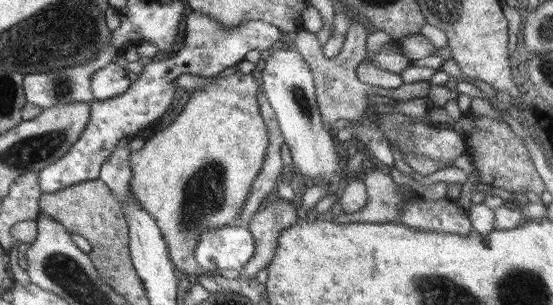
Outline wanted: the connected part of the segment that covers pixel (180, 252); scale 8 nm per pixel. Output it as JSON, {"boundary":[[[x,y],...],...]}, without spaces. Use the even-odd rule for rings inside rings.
{"boundary":[[[230,70],[203,78],[211,78],[211,82],[201,90],[193,90],[173,122],[151,135],[142,148],[131,152],[127,160],[131,172],[130,195],[162,230],[163,241],[170,250],[171,264],[190,279],[205,276],[206,270],[193,259],[193,249],[202,233],[214,227],[238,224],[237,217],[250,195],[267,147],[267,130],[257,111],[255,98],[259,85],[251,74]]]}

